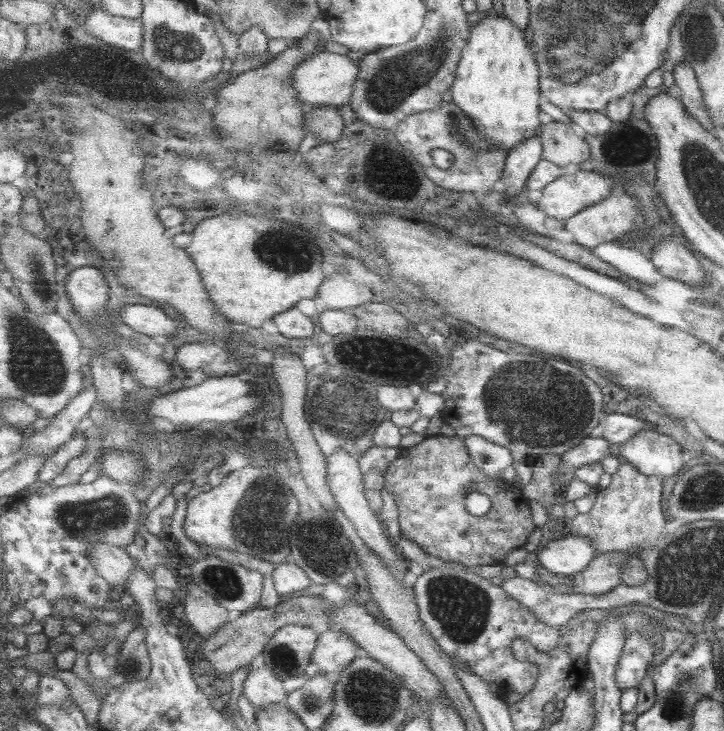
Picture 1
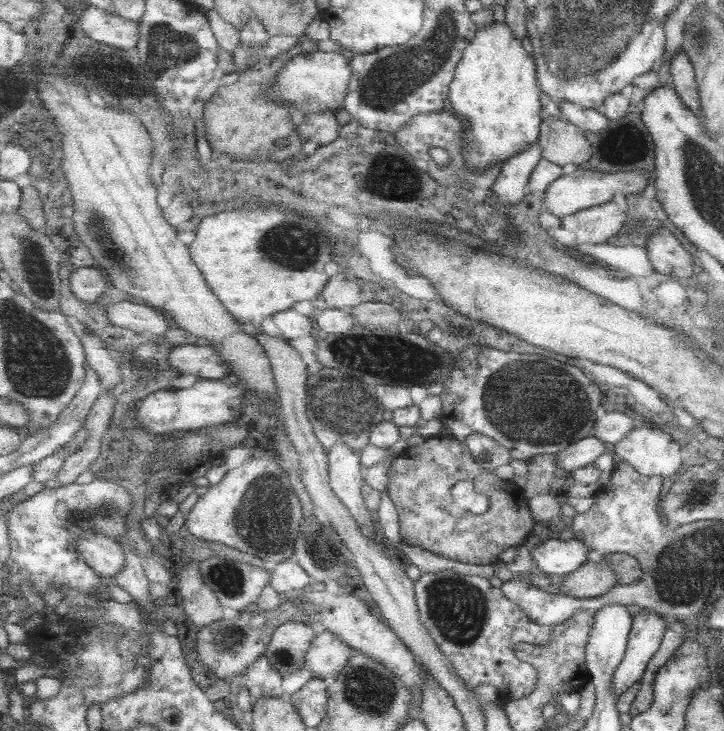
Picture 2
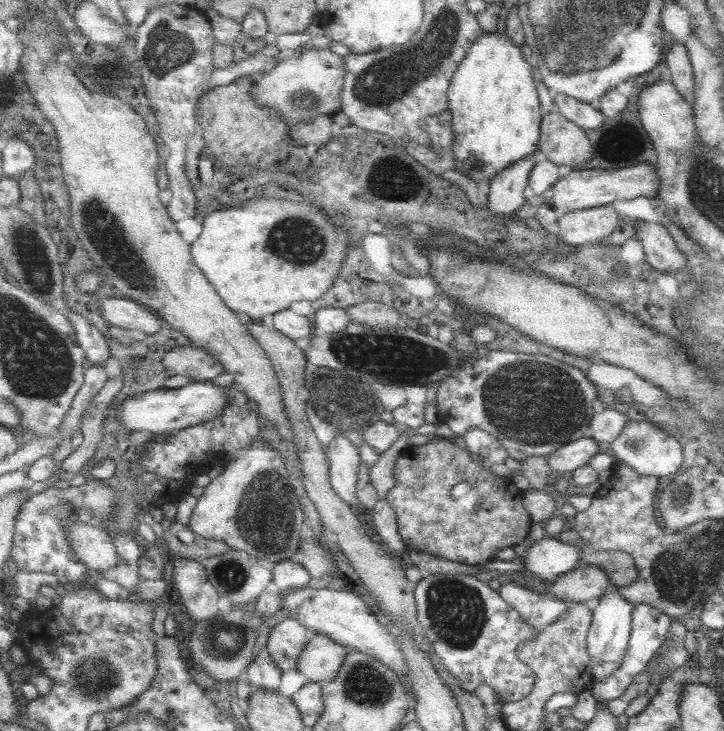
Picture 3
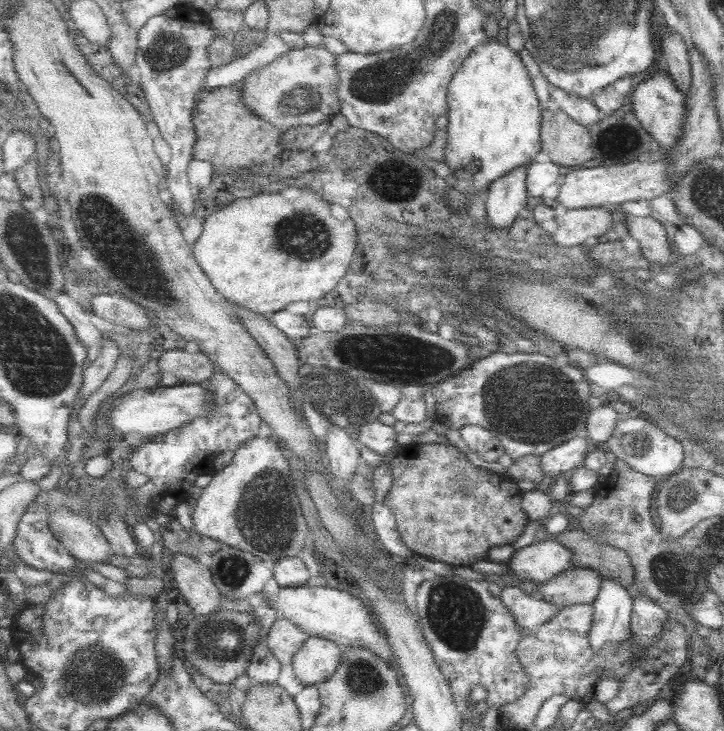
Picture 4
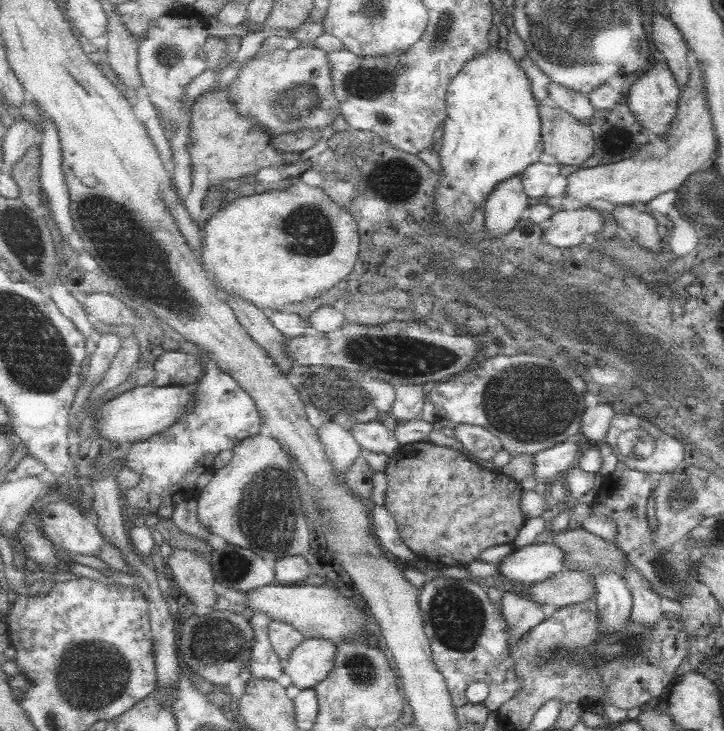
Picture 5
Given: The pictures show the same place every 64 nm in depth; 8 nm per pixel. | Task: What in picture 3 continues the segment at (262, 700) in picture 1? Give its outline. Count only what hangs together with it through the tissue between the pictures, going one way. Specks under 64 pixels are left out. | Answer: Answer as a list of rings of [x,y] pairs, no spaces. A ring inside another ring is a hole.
[[[263,648],[245,672],[245,680],[251,686],[251,690],[255,690],[255,692],[257,690],[279,692],[281,678],[283,678],[283,668],[275,662],[269,648]]]

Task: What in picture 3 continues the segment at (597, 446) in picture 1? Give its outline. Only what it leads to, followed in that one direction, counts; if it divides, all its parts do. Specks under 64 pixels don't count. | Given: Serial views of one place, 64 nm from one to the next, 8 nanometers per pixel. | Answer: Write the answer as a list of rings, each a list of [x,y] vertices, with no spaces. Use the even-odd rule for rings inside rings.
[[[591,436],[579,438],[575,442],[569,442],[567,446],[559,448],[555,454],[549,456],[549,466],[563,474],[563,472],[575,472],[579,468],[589,466],[589,462],[593,460],[593,456],[599,456],[599,452],[603,452],[605,446],[597,444]]]

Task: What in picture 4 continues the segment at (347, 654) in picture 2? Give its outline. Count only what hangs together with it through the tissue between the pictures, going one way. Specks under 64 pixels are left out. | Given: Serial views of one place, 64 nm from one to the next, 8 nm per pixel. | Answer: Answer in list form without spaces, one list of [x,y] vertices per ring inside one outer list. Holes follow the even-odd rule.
[[[309,638],[295,656],[295,674],[303,686],[319,686],[335,676],[343,658],[343,648],[327,638]]]

